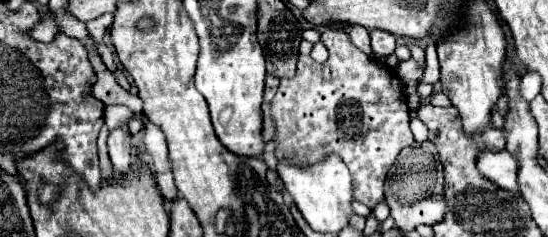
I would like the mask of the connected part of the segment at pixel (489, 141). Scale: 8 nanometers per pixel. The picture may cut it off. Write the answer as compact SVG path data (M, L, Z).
M499 128L485 130L485 138L483 140L491 148L499 148L499 142L501 142L501 148L505 148L505 136L503 136L503 130L499 130Z

